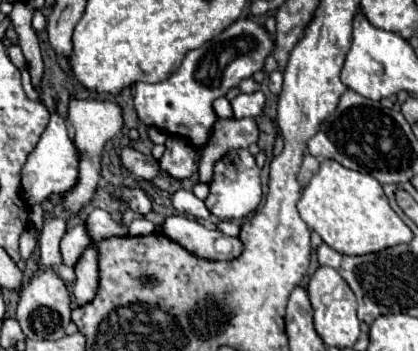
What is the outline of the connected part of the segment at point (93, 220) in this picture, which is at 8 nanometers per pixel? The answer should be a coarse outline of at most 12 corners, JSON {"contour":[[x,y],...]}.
{"contour":[[94,209],[86,221],[90,237],[124,237],[124,225],[104,209]]}

